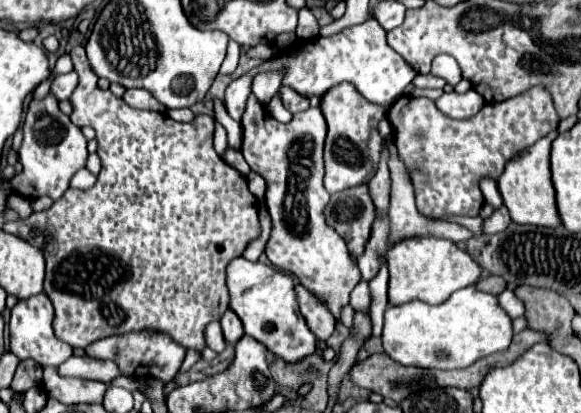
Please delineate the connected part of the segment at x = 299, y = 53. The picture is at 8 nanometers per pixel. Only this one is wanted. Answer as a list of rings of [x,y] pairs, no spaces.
[[[367,19],[361,25],[343,29],[329,37],[313,37],[313,39],[297,39],[285,53],[279,53],[271,57],[269,61],[263,61],[259,67],[247,71],[243,77],[231,81],[231,85],[225,91],[225,107],[227,113],[241,121],[241,115],[245,111],[245,103],[251,95],[251,85],[255,75],[267,73],[267,71],[285,71],[282,86],[295,89],[301,97],[323,97],[325,91],[337,87],[337,83],[351,83],[355,89],[371,103],[377,105],[391,105],[403,95],[403,89],[413,81],[417,75],[409,63],[399,53],[393,53],[393,49],[385,41],[385,31],[375,19]]]

